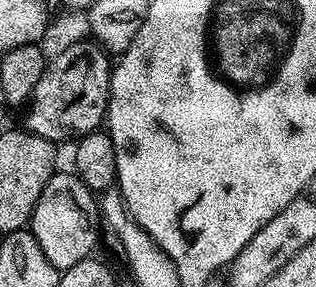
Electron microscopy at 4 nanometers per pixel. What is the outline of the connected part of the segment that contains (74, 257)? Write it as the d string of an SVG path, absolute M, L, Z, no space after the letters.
M54 172L53 178L43 187L43 195L39 195L39 203L35 203L35 211L31 222L31 232L43 247L43 255L59 271L75 267L85 257L94 252L97 245L97 221L99 225L99 201L94 193L82 183L72 172Z

